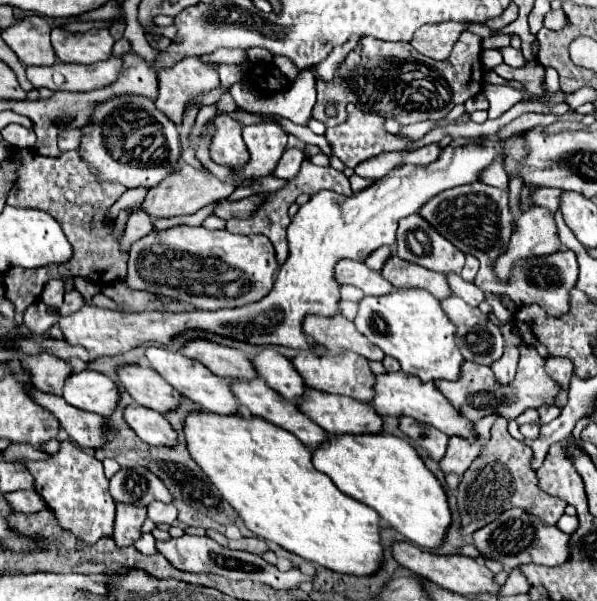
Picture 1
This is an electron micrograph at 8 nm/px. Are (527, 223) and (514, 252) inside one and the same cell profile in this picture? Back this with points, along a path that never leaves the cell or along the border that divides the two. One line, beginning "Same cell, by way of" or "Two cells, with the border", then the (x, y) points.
Same cell, by way of (524, 238)

